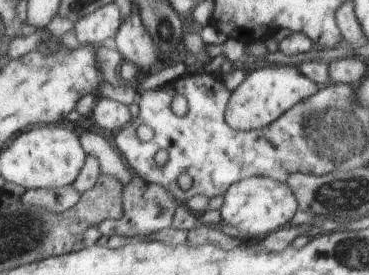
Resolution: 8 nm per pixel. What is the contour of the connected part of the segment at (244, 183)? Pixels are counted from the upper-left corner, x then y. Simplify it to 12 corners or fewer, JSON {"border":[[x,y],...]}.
{"border":[[257,176],[224,193],[224,223],[257,242],[294,217],[286,182]]}

